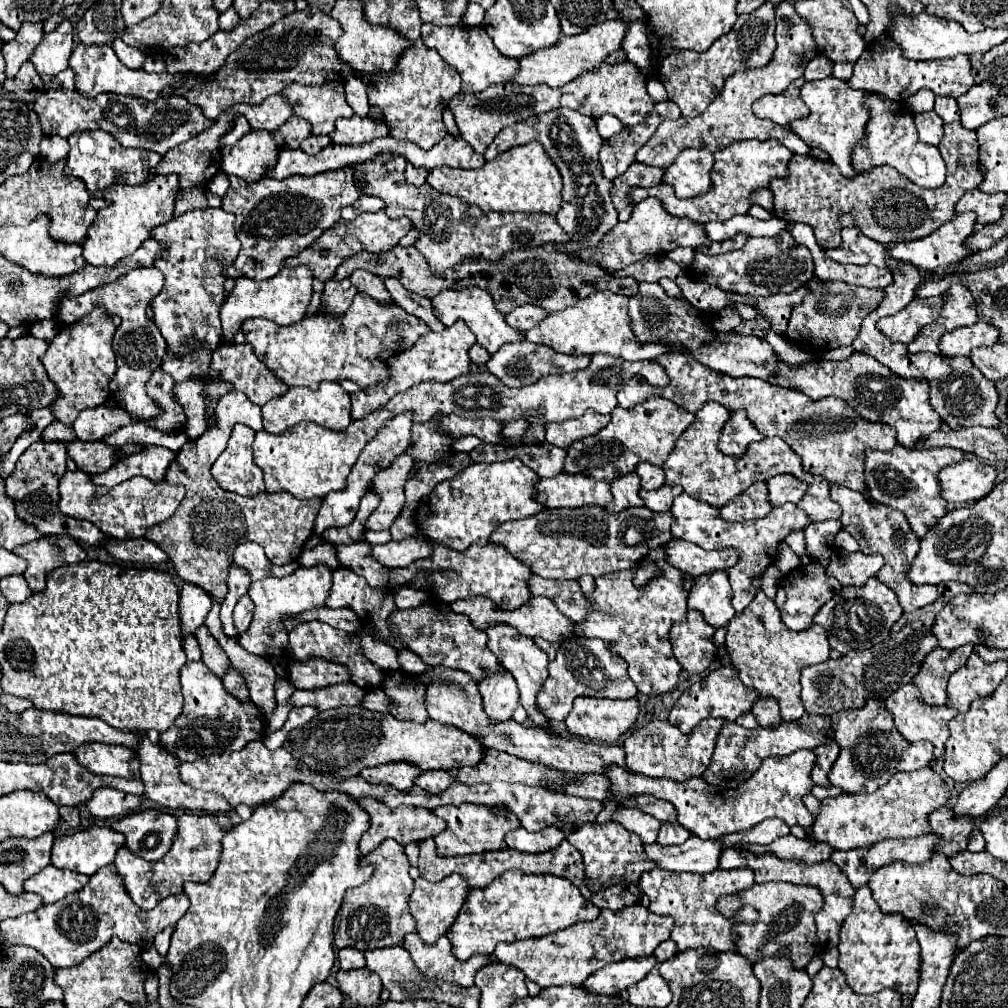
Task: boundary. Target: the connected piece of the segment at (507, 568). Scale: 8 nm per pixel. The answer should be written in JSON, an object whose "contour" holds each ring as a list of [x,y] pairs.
{"contour":[[[416,530],[416,538],[420,538],[420,542],[428,542],[428,546],[432,546],[430,558],[416,560],[414,566],[416,566],[416,570],[432,572],[428,582],[432,584],[432,588],[436,586],[440,600],[450,604],[450,602],[456,602],[458,598],[484,596],[484,598],[494,600],[496,606],[500,606],[502,610],[520,608],[520,606],[524,606],[524,602],[530,602],[532,592],[528,586],[528,580],[532,578],[532,572],[528,566],[524,566],[524,562],[520,562],[518,558],[512,558],[504,550],[504,546],[494,544],[494,542],[490,542],[486,546],[472,544],[468,550],[458,552],[448,546],[440,546],[438,542],[432,542],[422,530]]]}

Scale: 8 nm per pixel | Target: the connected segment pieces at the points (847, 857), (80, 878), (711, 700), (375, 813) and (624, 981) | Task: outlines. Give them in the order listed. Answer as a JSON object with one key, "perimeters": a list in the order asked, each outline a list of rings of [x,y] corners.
{"perimeters":[[[[926,834],[920,838],[906,838],[906,840],[884,840],[884,842],[878,842],[874,846],[868,846],[868,848],[854,848],[854,850],[846,850],[846,852],[836,850],[830,860],[842,868],[842,872],[848,876],[848,880],[852,882],[854,888],[860,888],[868,882],[874,868],[880,868],[888,862],[896,862],[896,860],[908,862],[908,864],[926,862],[926,858],[932,858],[932,854],[938,852],[936,850],[938,842],[940,842],[940,838],[936,838],[936,834]]],[[[46,866],[40,870],[40,874],[34,874],[24,882],[26,892],[40,894],[44,904],[52,904],[62,900],[66,894],[72,894],[76,890],[82,890],[88,884],[88,876],[76,874],[72,870],[60,870],[56,866]]],[[[722,666],[720,670],[710,672],[706,678],[702,678],[700,682],[692,684],[674,704],[674,708],[670,710],[670,718],[668,722],[676,728],[680,728],[680,732],[690,734],[690,730],[704,718],[716,716],[716,718],[726,718],[730,722],[734,722],[740,714],[750,712],[752,708],[752,698],[754,698],[754,690],[744,686],[738,680],[738,672],[734,666]]],[[[362,798],[358,800],[360,806],[370,814],[370,828],[368,832],[362,836],[360,840],[360,854],[368,854],[374,848],[378,848],[378,844],[386,838],[396,840],[398,844],[408,844],[408,842],[420,842],[424,838],[432,838],[436,834],[440,834],[440,830],[444,830],[446,822],[442,818],[436,818],[436,814],[428,808],[422,806],[398,806],[398,808],[388,808],[384,802],[378,802],[374,798]]],[[[654,956],[612,962],[600,970],[596,970],[596,974],[590,974],[582,986],[584,986],[584,990],[588,990],[592,994],[612,996],[612,994],[624,992],[634,982],[640,982],[654,966],[656,966]]]]}

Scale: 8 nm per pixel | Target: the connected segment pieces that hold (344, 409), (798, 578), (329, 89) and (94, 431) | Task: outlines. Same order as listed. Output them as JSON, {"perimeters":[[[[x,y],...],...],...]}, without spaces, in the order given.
{"perimeters":[[[[322,382],[318,390],[290,388],[284,396],[272,398],[262,406],[262,418],[264,418],[264,430],[272,434],[282,434],[284,430],[290,430],[300,422],[316,422],[328,430],[344,430],[352,422],[350,394],[344,392],[338,382]]],[[[810,562],[806,566],[798,566],[792,574],[784,576],[778,586],[778,594],[774,598],[774,604],[778,606],[782,614],[782,622],[792,630],[808,630],[814,624],[814,616],[820,612],[820,608],[838,592],[842,590],[840,582],[836,578],[828,578],[824,574],[824,568],[816,562]]],[[[324,82],[320,86],[286,86],[282,92],[290,100],[294,114],[312,124],[314,136],[324,136],[334,130],[336,118],[350,118],[354,110],[346,102],[346,92],[340,82]]],[[[96,406],[80,412],[72,428],[76,432],[76,438],[86,442],[86,440],[102,440],[106,434],[112,434],[120,426],[126,426],[130,422],[144,422],[144,420],[132,418],[132,414],[120,408]]]]}

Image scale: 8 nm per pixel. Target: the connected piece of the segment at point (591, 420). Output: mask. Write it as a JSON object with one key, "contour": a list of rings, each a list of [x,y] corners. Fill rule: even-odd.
{"contour":[[[588,410],[580,418],[546,424],[546,440],[558,448],[568,448],[572,442],[600,432],[608,422],[610,422],[610,416]]]}

